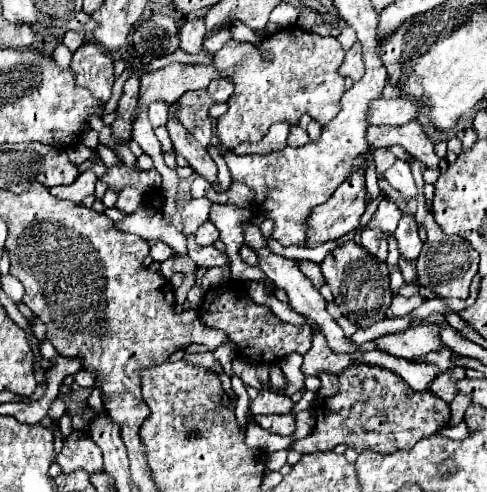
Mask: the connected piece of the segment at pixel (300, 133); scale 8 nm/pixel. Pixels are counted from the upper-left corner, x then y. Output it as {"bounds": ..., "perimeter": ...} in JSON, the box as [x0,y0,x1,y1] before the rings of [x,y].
{"bounds":[287,126,309,147],"perimeter":[[[299,126],[291,129],[288,138],[287,145],[290,147],[300,147],[309,141],[308,134],[305,130]]]}

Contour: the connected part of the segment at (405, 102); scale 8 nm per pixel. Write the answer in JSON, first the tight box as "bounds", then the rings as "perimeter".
{"bounds":[368,98,420,126],"perimeter":[[[390,98],[390,100],[374,100],[372,112],[368,114],[368,120],[372,124],[388,124],[388,126],[404,126],[418,118],[420,104],[412,98]]]}

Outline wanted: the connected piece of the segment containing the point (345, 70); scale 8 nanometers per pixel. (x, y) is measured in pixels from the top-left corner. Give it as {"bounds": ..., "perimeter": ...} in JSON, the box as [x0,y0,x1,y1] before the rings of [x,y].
{"bounds":[340,42,364,82],"perimeter":[[[356,42],[346,54],[348,54],[348,58],[346,58],[344,66],[340,66],[340,72],[342,72],[342,76],[352,78],[356,82],[356,80],[360,80],[364,76],[364,60],[362,60],[360,42]]]}

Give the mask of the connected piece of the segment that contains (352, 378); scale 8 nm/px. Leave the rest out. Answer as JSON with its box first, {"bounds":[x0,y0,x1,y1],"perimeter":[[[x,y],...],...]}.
{"bounds":[290,362,450,456],"perimeter":[[[354,362],[340,374],[320,372],[318,378],[322,386],[312,404],[316,426],[312,434],[294,442],[290,450],[308,454],[316,450],[334,450],[338,444],[346,444],[358,454],[370,450],[386,456],[396,450],[408,450],[418,440],[436,434],[450,418],[450,406],[444,400],[434,396],[430,390],[412,390],[398,374],[382,366]]]}

